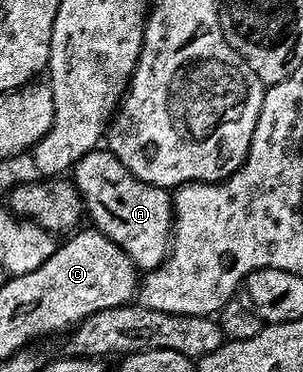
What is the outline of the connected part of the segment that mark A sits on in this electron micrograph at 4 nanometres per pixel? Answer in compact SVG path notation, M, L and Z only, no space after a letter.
M97 146L87 152L81 160L71 169L70 179L76 185L83 211L90 219L91 227L97 228L110 242L117 244L136 263L137 269L151 270L157 268L164 261L170 251L170 241L174 236L174 213L172 210L172 192L166 188L159 188L153 184L142 182L113 152Z

